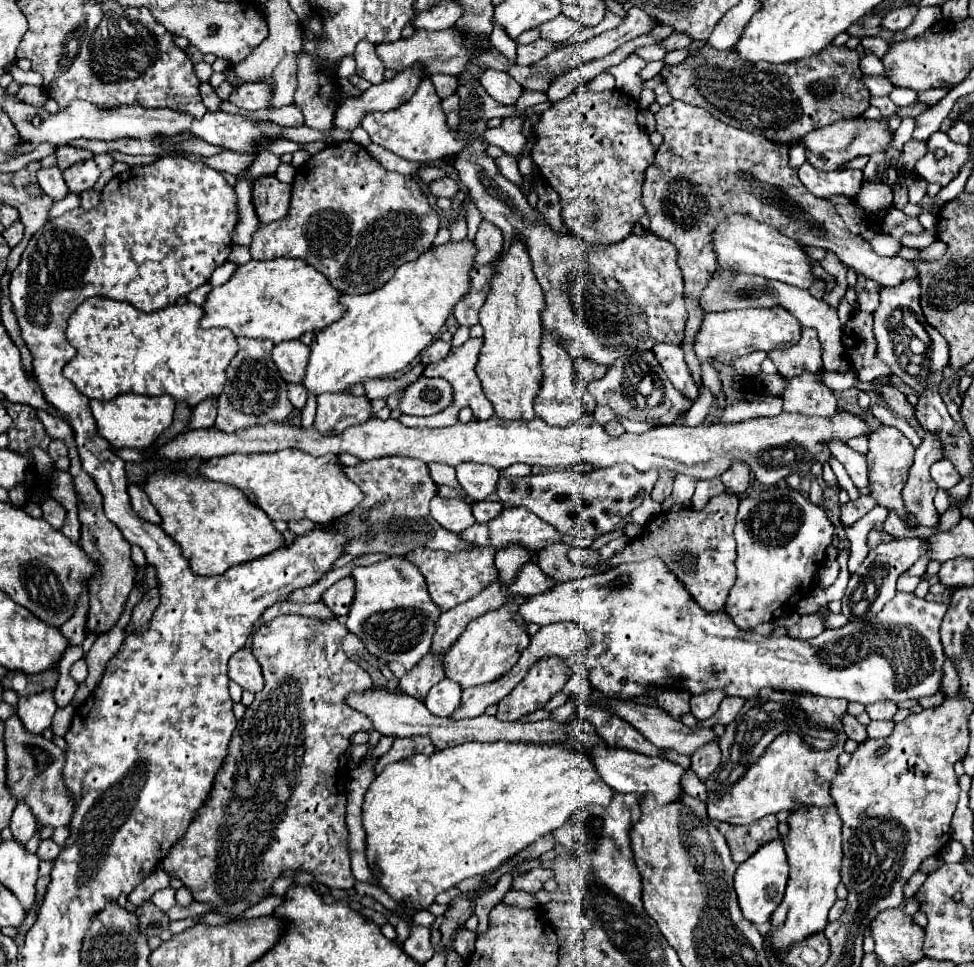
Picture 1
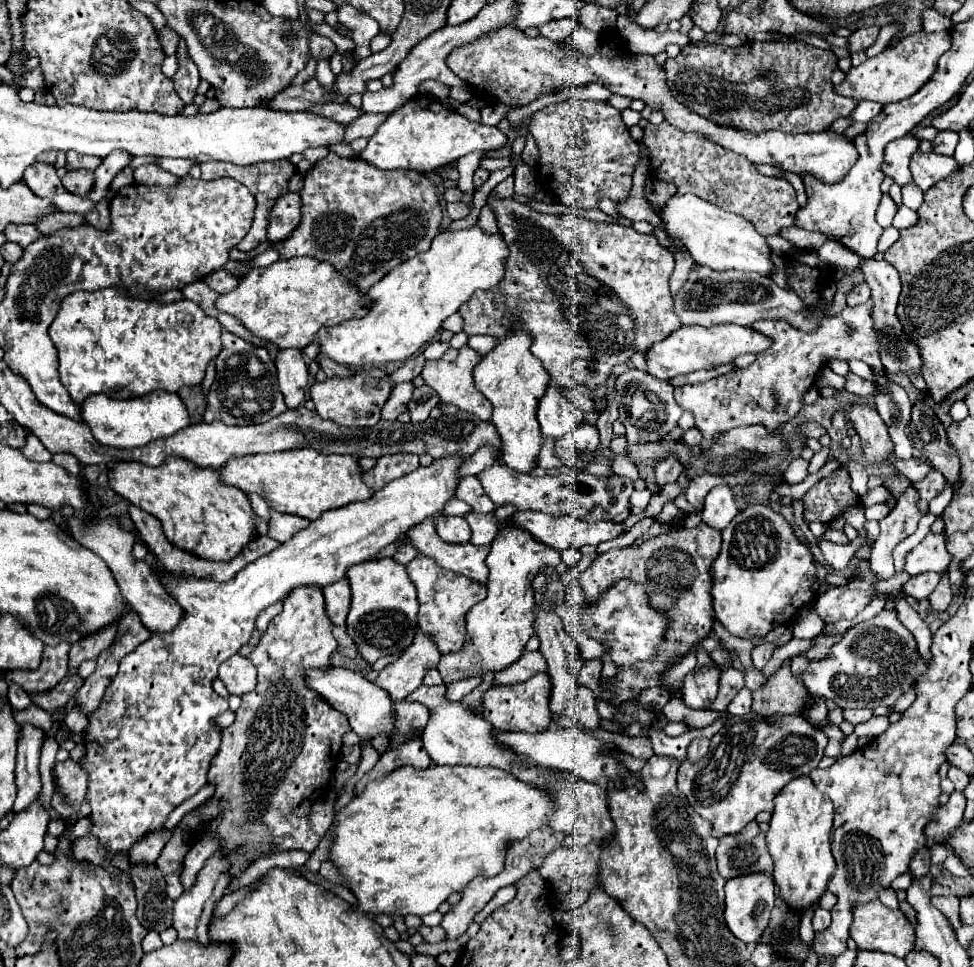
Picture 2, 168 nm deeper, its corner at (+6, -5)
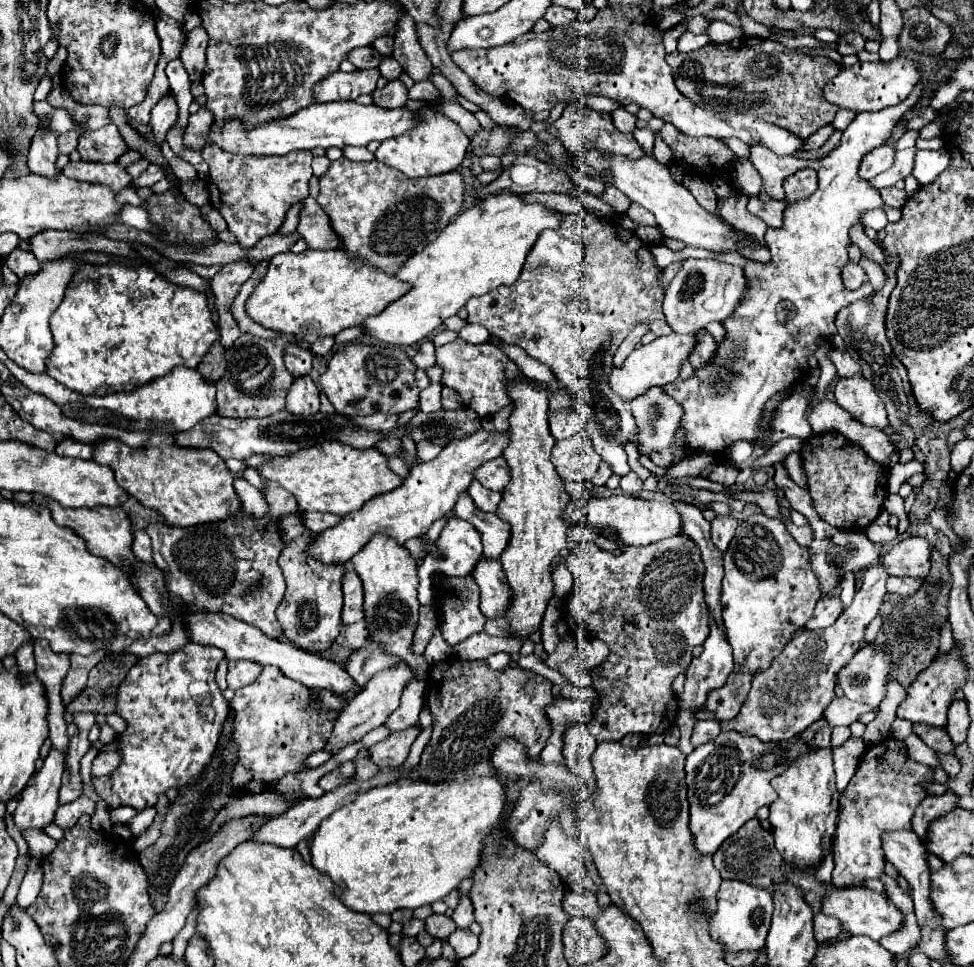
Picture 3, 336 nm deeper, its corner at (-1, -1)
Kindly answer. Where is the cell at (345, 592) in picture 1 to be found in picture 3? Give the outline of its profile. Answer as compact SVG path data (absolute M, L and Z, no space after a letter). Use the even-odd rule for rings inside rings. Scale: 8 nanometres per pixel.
M348 571L342 579L342 591L344 591L344 609L342 609L342 623L350 625L356 623L364 617L362 611L362 601L364 601L364 593L362 593L362 581L358 577L356 571Z

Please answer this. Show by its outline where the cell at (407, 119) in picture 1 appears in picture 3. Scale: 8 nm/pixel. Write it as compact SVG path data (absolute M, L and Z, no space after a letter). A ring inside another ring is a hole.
M424 107L420 113L422 113L424 121L416 129L400 135L400 137L386 139L374 153L376 159L390 167L396 167L406 177L428 177L428 175L442 175L442 173L456 171L466 155L470 139L464 135L464 131L458 127L458 123L444 117L442 113L438 113L430 107Z

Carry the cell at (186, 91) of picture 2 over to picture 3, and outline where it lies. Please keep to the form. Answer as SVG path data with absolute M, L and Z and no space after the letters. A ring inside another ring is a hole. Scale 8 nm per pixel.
M202 25L188 31L188 41L182 47L180 59L182 59L182 63L190 75L190 81L198 81L204 73L206 47L208 47L208 35L206 35L206 29Z

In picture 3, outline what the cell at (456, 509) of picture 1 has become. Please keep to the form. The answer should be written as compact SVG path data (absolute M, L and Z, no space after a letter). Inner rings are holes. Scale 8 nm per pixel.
M450 517L438 537L438 547L440 549L440 559L434 559L434 557L426 557L420 567L418 567L418 599L421 605L430 605L432 599L434 599L435 592L433 581L431 578L432 572L440 571L448 577L468 577L472 575L476 563L480 561L482 557L482 543L480 543L480 533L474 531L472 525L468 525L464 519L458 519L458 517Z

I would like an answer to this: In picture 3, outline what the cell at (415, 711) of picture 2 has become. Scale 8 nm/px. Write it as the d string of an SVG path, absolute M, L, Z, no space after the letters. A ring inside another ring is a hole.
M414 725L410 729L392 733L388 739L380 741L378 745L368 749L368 757L378 765L378 767L398 767L404 763L404 759L410 753L410 745L418 737L420 729Z

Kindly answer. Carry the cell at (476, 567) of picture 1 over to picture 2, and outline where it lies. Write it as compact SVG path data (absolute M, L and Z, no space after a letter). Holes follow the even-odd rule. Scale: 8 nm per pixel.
M417 555L405 567L407 567L411 581L417 587L419 605L421 605L419 607L419 627L421 627L421 631L435 637L441 653L459 651L465 643L465 615L475 603L485 599L485 591L487 591L485 585L475 583L473 579L469 579L465 575L447 571L447 569L439 567L437 561L433 561L431 557L425 557L425 555Z

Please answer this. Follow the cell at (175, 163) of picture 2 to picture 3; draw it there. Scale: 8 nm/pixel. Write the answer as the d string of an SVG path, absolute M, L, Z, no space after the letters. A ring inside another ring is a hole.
M148 165L148 169L136 179L132 181L134 189L142 189L142 187L152 187L156 181L160 181L164 177L164 169L156 167L156 165Z

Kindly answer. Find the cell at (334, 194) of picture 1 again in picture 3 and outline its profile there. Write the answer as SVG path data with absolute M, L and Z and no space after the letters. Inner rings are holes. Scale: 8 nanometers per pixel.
M346 157L334 161L330 169L320 177L318 195L318 203L330 215L330 221L344 243L342 249L350 255L366 259L378 269L384 269L388 275L394 275L404 265L404 261L408 261L412 255L420 253L430 241L434 241L440 231L460 213L462 201L464 179L456 171L450 175L434 175L432 179L408 179L404 173L376 159L370 163L354 163Z

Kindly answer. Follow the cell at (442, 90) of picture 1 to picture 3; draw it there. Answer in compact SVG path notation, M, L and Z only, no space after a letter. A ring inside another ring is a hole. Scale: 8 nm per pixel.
M403 13L398 23L398 33L394 37L394 59L404 67L412 81L426 81L432 73L432 63L418 43L418 33L410 15Z

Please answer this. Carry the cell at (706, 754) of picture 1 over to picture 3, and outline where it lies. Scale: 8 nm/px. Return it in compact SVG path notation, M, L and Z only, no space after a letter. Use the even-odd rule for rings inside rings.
M706 719L706 721L698 721L692 729L692 745L698 747L700 743L708 743L712 739L716 739L720 733L720 723L716 723L716 719Z

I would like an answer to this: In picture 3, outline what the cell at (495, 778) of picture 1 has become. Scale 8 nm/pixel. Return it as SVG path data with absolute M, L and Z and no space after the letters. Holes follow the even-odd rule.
M484 777L484 779L464 779L464 783L424 783L422 779L404 779L398 783L390 783L384 787L374 787L366 793L360 793L352 803L344 805L340 811L334 811L328 819L324 819L318 827L318 831L314 833L312 845L310 845L310 855L312 855L312 865L316 869L320 869L322 873L326 873L334 885L336 891L334 895L352 911L358 913L366 913L366 915L374 915L374 913L392 913L396 909L416 909L420 905L432 905L434 901L444 899L450 891L454 891L458 887L458 883L464 877L470 877L474 873L474 869L480 863L480 847L482 841L486 839L488 831L492 831L492 827L500 821L500 817L506 811L506 787L492 777Z

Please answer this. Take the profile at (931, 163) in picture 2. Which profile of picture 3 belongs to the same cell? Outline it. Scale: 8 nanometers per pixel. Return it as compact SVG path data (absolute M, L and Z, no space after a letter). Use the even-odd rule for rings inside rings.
M944 149L916 151L912 177L916 177L916 181L920 185L928 185L928 183L932 183L932 179L936 179L936 175L940 175L940 171L944 171L948 167L948 163L950 163L950 155Z

